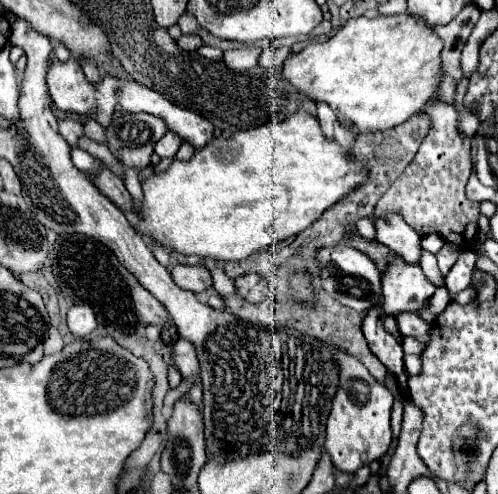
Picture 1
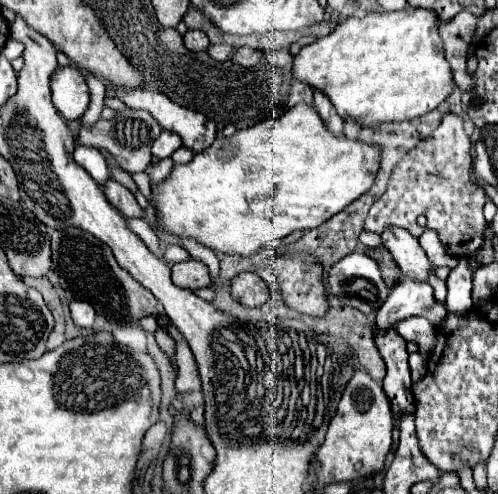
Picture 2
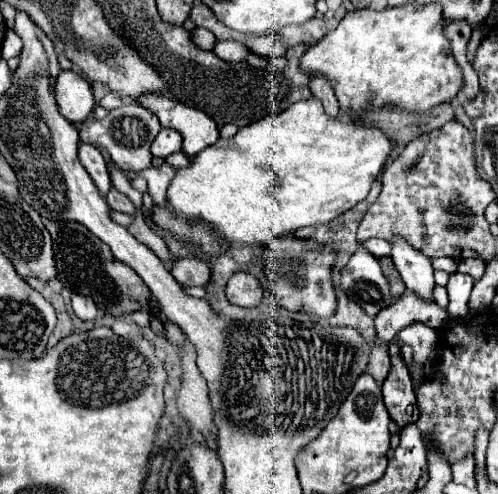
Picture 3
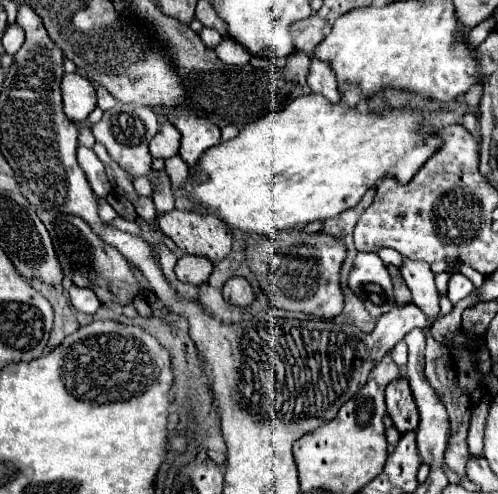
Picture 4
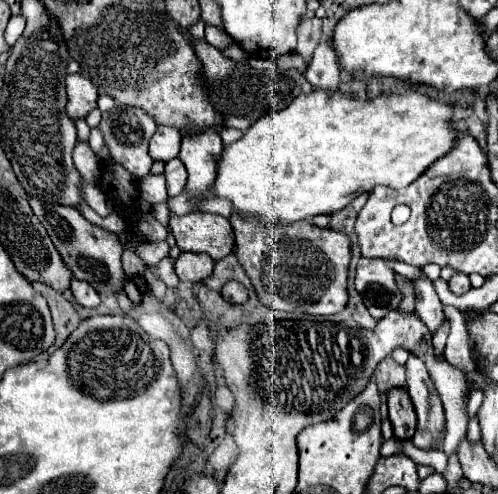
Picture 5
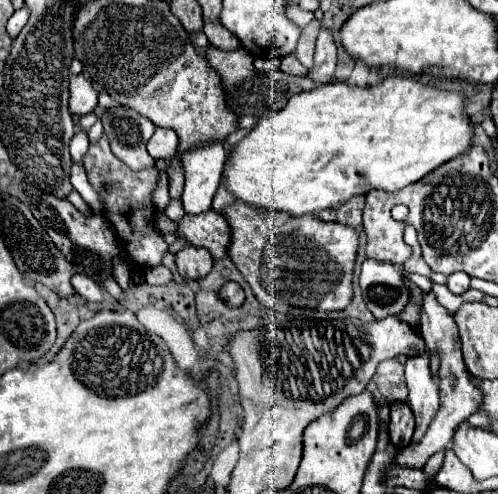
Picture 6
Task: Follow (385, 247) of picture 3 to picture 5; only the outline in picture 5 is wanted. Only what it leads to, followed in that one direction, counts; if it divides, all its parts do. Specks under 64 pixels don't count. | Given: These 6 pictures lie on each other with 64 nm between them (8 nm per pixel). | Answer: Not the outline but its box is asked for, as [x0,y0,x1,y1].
[388,260,418,280]

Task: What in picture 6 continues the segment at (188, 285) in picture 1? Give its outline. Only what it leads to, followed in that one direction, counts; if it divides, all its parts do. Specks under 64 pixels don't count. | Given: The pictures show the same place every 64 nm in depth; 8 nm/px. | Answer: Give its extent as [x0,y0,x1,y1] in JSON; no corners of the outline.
[176,246,214,280]

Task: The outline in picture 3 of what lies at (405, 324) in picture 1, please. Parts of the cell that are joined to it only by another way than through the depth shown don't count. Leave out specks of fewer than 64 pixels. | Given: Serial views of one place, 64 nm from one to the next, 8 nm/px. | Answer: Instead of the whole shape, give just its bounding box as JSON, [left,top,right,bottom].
[398,324,438,374]

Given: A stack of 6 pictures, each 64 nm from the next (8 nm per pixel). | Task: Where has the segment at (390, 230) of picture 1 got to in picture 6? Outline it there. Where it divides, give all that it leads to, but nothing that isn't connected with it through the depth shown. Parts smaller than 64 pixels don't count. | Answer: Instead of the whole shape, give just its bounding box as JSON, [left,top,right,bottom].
[396,294,482,468]

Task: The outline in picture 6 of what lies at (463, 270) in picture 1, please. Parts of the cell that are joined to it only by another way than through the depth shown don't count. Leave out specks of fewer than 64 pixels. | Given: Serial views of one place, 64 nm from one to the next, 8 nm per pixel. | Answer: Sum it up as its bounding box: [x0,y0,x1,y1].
[446,272,470,294]

